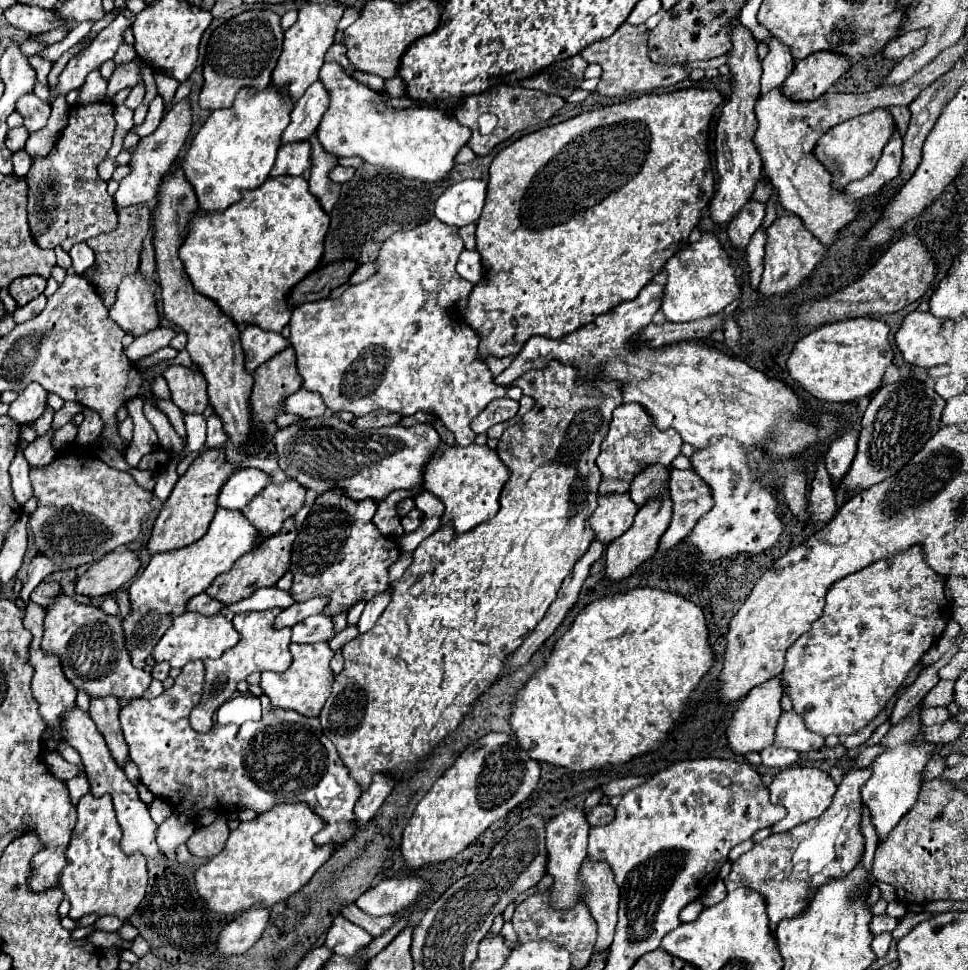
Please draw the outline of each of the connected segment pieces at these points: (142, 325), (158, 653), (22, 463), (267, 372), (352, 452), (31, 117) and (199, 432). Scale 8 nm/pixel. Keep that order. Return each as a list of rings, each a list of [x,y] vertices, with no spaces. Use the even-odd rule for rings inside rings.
[[[139,270],[131,276],[123,276],[115,304],[109,308],[109,318],[135,338],[155,330],[159,326],[159,314],[155,308],[157,288],[159,284],[147,282]]]
[[[185,612],[173,620],[169,630],[163,634],[163,638],[157,642],[153,650],[153,658],[157,662],[169,662],[171,668],[183,668],[189,660],[205,660],[205,658],[219,658],[227,648],[235,646],[239,642],[239,634],[233,628],[229,620],[225,620],[223,614],[217,616],[203,616],[197,612]]]
[[[21,438],[19,442],[19,452],[15,454],[11,466],[9,466],[9,474],[11,474],[11,490],[13,496],[17,500],[17,504],[23,508],[25,502],[33,496],[33,488],[31,488],[31,480],[29,480],[29,464],[23,456],[23,450],[29,446],[29,442],[25,438]]]
[[[293,346],[285,348],[255,372],[255,386],[251,392],[251,414],[257,430],[273,428],[273,420],[283,412],[283,400],[301,388]]]
[[[331,412],[279,428],[273,434],[277,462],[287,478],[297,480],[305,490],[317,496],[327,490],[341,490],[351,500],[371,498],[375,502],[383,500],[393,490],[419,492],[423,486],[421,468],[439,440],[441,436],[431,424],[355,430]]]
[[[35,94],[29,96],[21,96],[21,100],[17,100],[17,108],[15,108],[23,120],[25,120],[25,128],[29,132],[37,132],[47,124],[47,118],[51,114],[51,106],[43,100],[39,100]]]
[[[183,414],[183,422],[187,426],[185,452],[199,452],[205,444],[205,420],[197,414]]]

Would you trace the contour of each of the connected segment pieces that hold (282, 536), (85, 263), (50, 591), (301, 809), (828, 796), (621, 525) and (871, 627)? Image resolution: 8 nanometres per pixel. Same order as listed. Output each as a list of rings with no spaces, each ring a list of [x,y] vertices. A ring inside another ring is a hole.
[[[289,518],[289,520],[285,520],[285,524],[281,526],[281,530],[277,534],[261,540],[257,544],[257,548],[253,548],[251,552],[241,556],[241,560],[237,560],[237,564],[233,564],[233,568],[229,572],[223,572],[221,576],[217,576],[213,580],[213,584],[207,588],[207,594],[225,604],[233,604],[243,598],[249,598],[255,590],[259,590],[263,586],[273,586],[287,572],[287,564],[291,558],[291,546],[293,546],[295,538],[297,538],[295,518]]]
[[[75,244],[71,250],[69,250],[69,256],[73,260],[73,268],[77,274],[83,274],[85,270],[89,270],[93,264],[95,264],[95,254],[93,250],[87,246],[87,244]]]
[[[41,582],[41,584],[31,592],[31,602],[47,608],[47,606],[55,600],[55,596],[59,594],[59,590],[61,590],[61,588],[59,588],[57,582]]]
[[[279,804],[273,810],[259,814],[251,822],[241,822],[231,834],[221,854],[209,858],[203,866],[195,872],[195,888],[205,902],[205,906],[219,914],[219,916],[233,916],[239,912],[249,910],[251,906],[259,904],[263,908],[271,908],[277,902],[287,900],[291,894],[295,894],[301,886],[305,886],[311,876],[329,860],[333,854],[333,846],[315,846],[313,836],[323,828],[323,820],[311,812],[307,804]]]
[[[787,768],[769,786],[771,802],[787,808],[787,816],[779,824],[771,826],[771,830],[773,832],[785,832],[785,830],[791,830],[793,826],[797,826],[801,822],[819,818],[827,810],[827,806],[831,804],[835,790],[837,790],[837,784],[827,772],[821,772],[817,768]]]
[[[629,494],[601,496],[597,510],[591,514],[589,522],[595,530],[595,540],[609,544],[627,532],[637,514],[637,506],[629,498]]]
[[[909,548],[865,566],[829,588],[823,616],[813,622],[809,632],[793,642],[781,674],[789,684],[793,710],[805,718],[809,730],[823,736],[851,734],[869,724],[885,708],[909,670],[939,640],[951,618],[943,586],[945,578],[925,564],[921,548]]]

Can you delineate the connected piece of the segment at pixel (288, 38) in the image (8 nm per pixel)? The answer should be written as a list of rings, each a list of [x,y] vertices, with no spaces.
[[[305,4],[299,10],[299,18],[295,26],[291,26],[285,32],[283,40],[283,52],[279,56],[279,62],[273,70],[271,84],[279,90],[285,90],[291,98],[291,102],[297,102],[305,90],[319,78],[319,68],[323,66],[323,56],[327,48],[335,42],[337,24],[343,16],[343,6],[331,6],[331,4]]]

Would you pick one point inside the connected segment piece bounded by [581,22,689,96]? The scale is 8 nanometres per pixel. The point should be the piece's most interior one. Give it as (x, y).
(627, 69)

